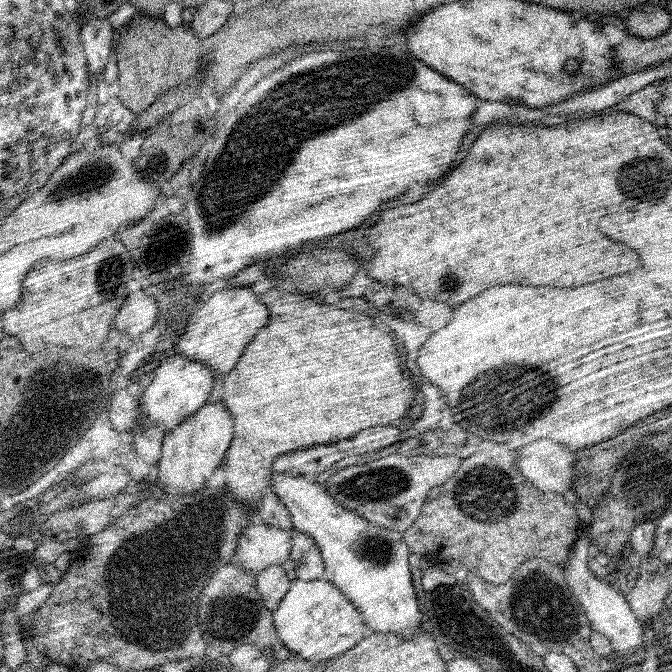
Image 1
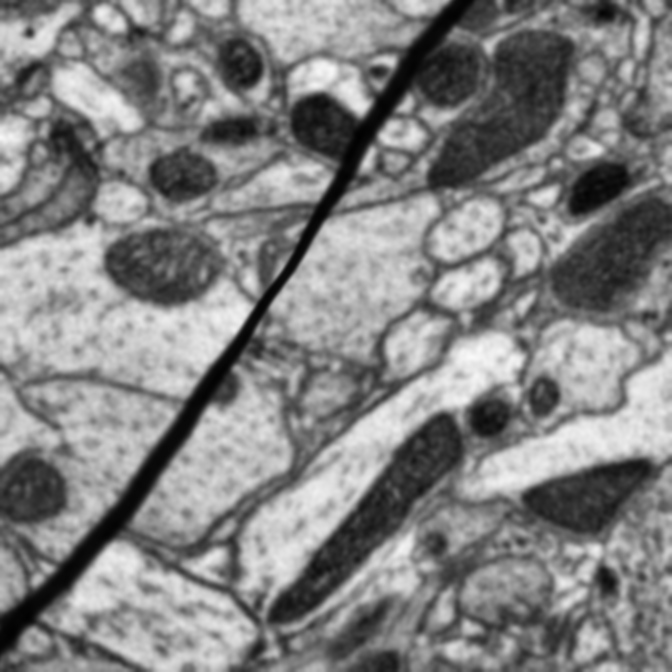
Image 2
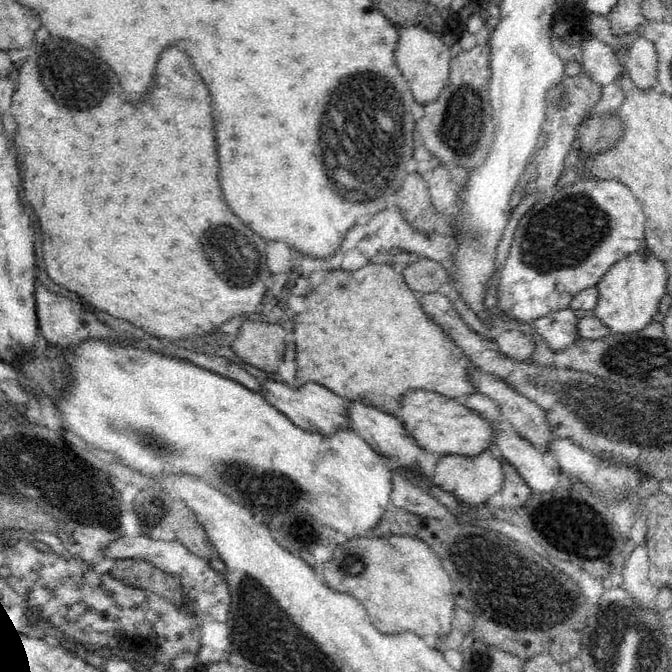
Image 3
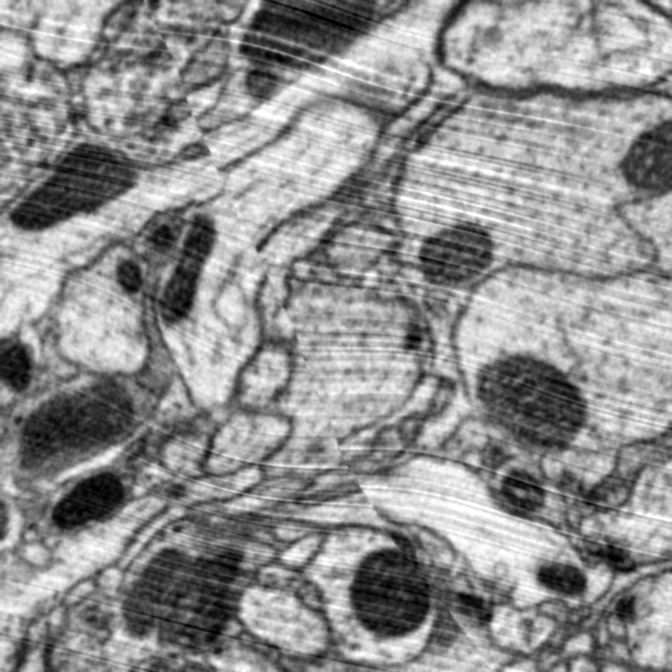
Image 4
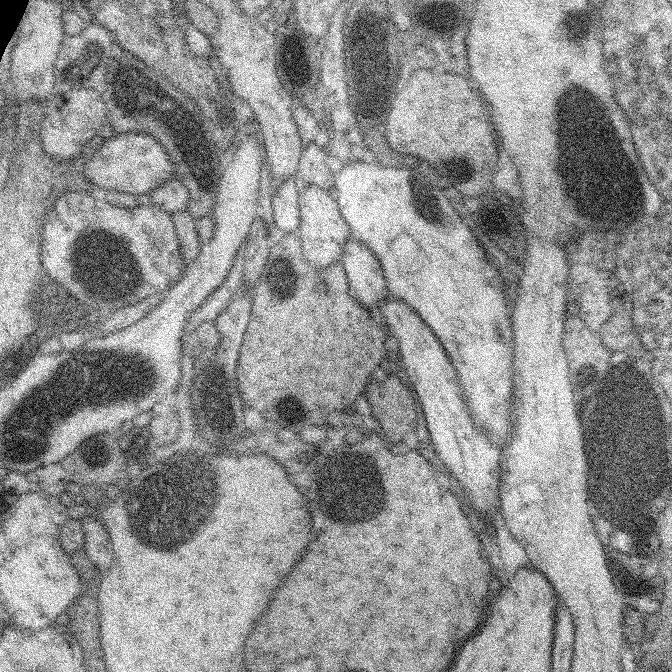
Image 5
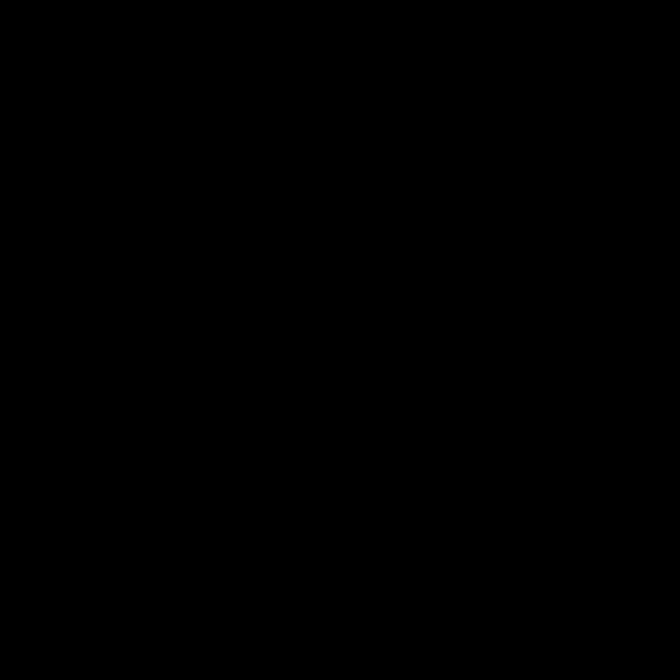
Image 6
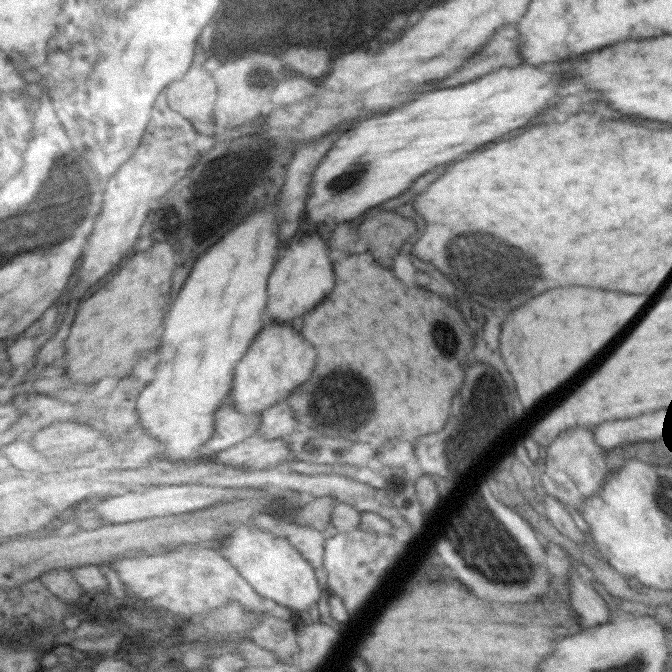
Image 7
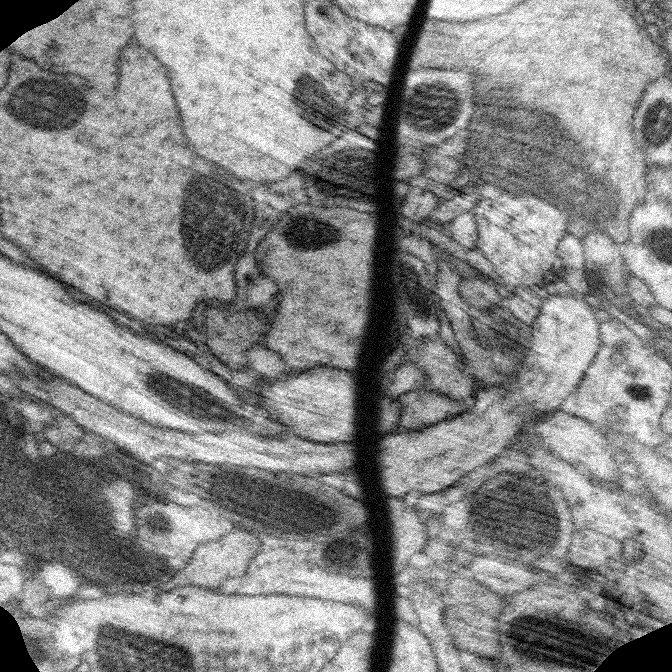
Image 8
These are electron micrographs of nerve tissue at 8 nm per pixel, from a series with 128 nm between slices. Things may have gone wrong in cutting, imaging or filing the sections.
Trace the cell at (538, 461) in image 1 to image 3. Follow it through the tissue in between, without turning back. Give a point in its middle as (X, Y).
(425, 62)

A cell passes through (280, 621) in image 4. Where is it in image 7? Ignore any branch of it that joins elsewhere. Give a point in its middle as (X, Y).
(274, 567)

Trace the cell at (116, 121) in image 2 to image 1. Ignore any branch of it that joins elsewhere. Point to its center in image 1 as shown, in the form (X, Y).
(608, 614)

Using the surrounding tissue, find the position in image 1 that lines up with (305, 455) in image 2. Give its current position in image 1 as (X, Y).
(372, 216)

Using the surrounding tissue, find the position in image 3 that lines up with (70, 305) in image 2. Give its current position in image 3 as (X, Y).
(293, 65)

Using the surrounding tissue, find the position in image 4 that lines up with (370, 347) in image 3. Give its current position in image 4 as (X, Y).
(324, 381)

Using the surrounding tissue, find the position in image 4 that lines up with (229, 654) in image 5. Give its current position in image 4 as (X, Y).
(654, 286)

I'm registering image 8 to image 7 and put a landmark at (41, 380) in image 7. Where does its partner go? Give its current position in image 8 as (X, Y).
(451, 571)

